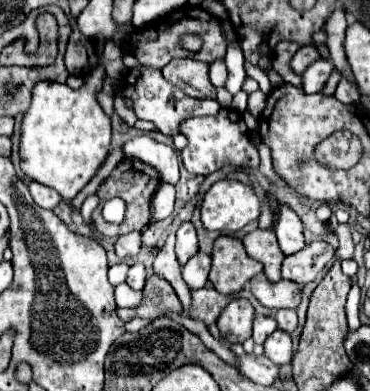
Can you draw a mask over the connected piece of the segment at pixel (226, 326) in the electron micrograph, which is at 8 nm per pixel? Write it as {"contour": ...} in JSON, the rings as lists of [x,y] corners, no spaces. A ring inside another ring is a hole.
{"contour":[[[238,298],[232,300],[218,316],[218,330],[226,342],[242,344],[246,338],[252,336],[252,320],[254,320],[252,304],[246,298]]]}

